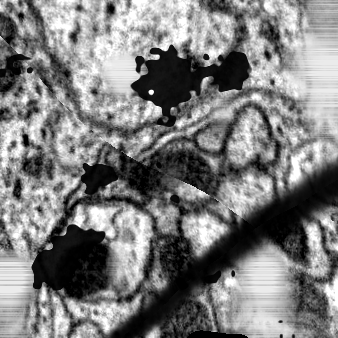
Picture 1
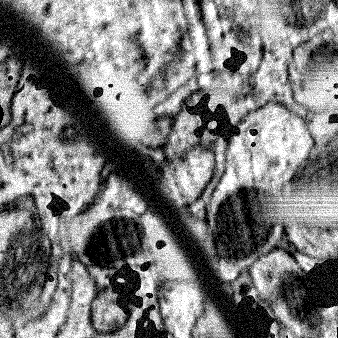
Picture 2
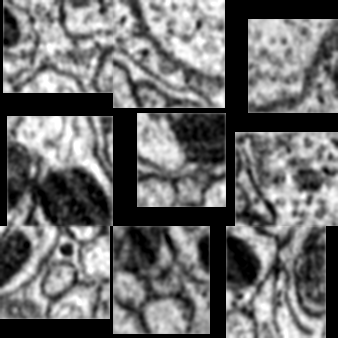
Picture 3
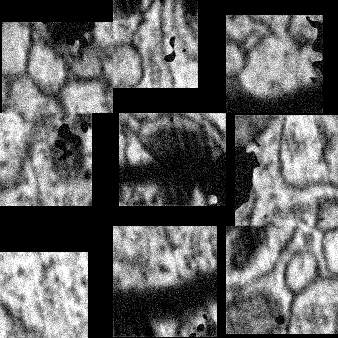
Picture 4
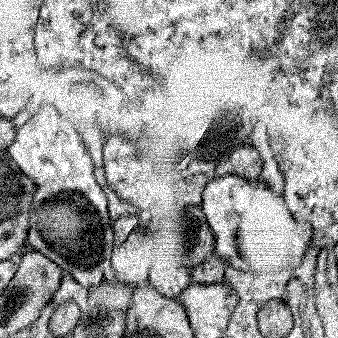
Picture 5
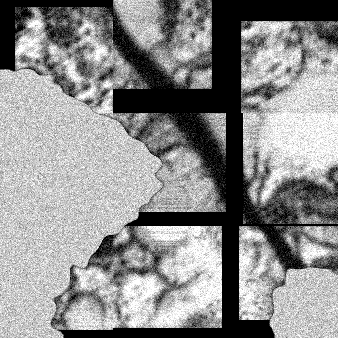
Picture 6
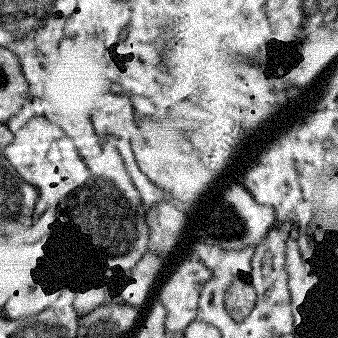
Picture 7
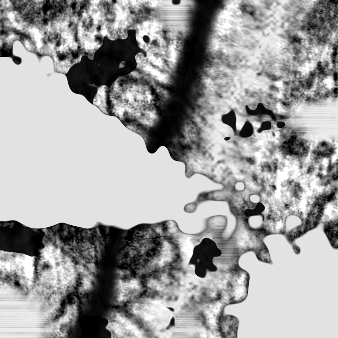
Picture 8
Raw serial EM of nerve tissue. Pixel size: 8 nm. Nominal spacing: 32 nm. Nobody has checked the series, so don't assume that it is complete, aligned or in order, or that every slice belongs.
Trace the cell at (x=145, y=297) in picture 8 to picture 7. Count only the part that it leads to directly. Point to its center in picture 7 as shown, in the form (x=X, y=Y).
(x=180, y=285)

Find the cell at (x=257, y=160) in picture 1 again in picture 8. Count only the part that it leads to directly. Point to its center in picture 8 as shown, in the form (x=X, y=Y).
(x=131, y=101)

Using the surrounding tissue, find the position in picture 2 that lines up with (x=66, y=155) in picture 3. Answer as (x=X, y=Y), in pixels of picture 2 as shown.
(x=254, y=172)

